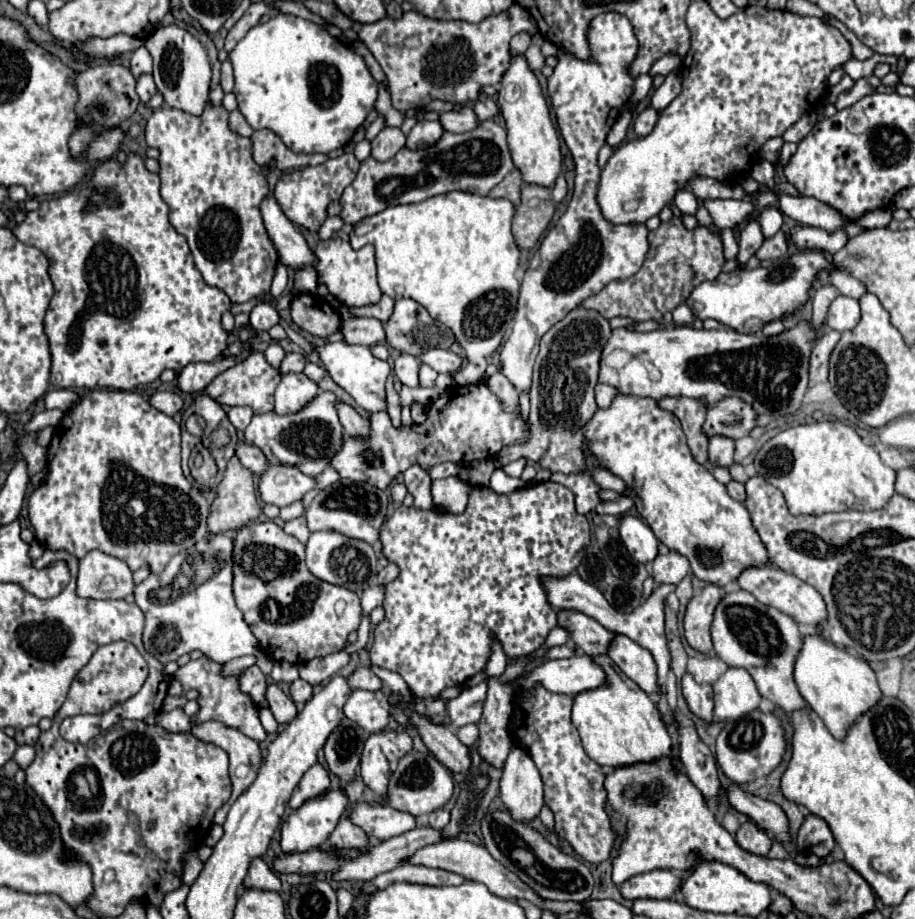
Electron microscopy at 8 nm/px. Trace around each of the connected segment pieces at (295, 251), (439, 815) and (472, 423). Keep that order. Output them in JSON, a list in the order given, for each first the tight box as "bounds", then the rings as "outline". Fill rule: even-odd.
[{"bounds":[260,196,318,270],"outline":[[[274,196],[264,198],[264,202],[260,204],[260,210],[264,216],[264,226],[280,254],[280,262],[294,270],[304,266],[316,268],[318,264],[316,254],[310,250],[304,234],[286,218],[276,198]]]},{"bounds":[430,808,450,830],"outline":[[[444,808],[430,814],[430,826],[436,828],[436,830],[442,830],[448,824],[448,820],[450,820],[450,812],[444,810]]]},{"bounds":[332,382,528,490],"outline":[[[484,382],[456,386],[452,388],[452,396],[440,396],[432,408],[428,408],[424,424],[396,430],[390,422],[390,416],[386,412],[378,412],[370,416],[370,428],[372,432],[368,440],[352,440],[350,436],[344,436],[344,448],[332,458],[332,468],[336,468],[342,478],[368,482],[380,490],[386,490],[400,472],[416,462],[424,470],[446,460],[468,466],[472,460],[488,460],[496,456],[502,446],[522,444],[528,438],[522,416],[506,414],[498,398]]]}]

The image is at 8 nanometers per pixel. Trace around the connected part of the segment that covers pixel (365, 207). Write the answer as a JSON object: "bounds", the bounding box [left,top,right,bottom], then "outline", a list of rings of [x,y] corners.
{"bounds":[340,120,514,224],"outline":[[[486,120],[480,124],[480,128],[466,134],[446,132],[430,148],[402,148],[386,162],[378,162],[374,158],[360,162],[360,170],[354,182],[340,196],[340,218],[344,224],[358,224],[362,218],[374,216],[388,206],[422,202],[430,196],[446,194],[452,190],[486,196],[512,170],[514,164],[506,142],[506,130],[494,120]]]}

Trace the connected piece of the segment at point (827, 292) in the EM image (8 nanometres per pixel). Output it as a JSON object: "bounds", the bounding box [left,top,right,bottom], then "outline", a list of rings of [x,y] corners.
{"bounds":[812,284,838,326],"outline":[[[822,284],[822,286],[816,288],[816,292],[812,296],[812,306],[814,306],[814,310],[812,310],[812,324],[820,326],[824,322],[828,306],[830,306],[830,302],[836,296],[838,296],[838,290],[832,284]]]}

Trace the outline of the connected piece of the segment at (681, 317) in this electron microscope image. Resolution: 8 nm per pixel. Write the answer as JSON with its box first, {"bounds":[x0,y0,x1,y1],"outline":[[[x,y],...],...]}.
{"bounds":[672,304,694,326],"outline":[[[678,304],[672,310],[672,320],[674,320],[676,326],[684,326],[684,324],[692,324],[694,316],[692,316],[692,310],[686,304]]]}

